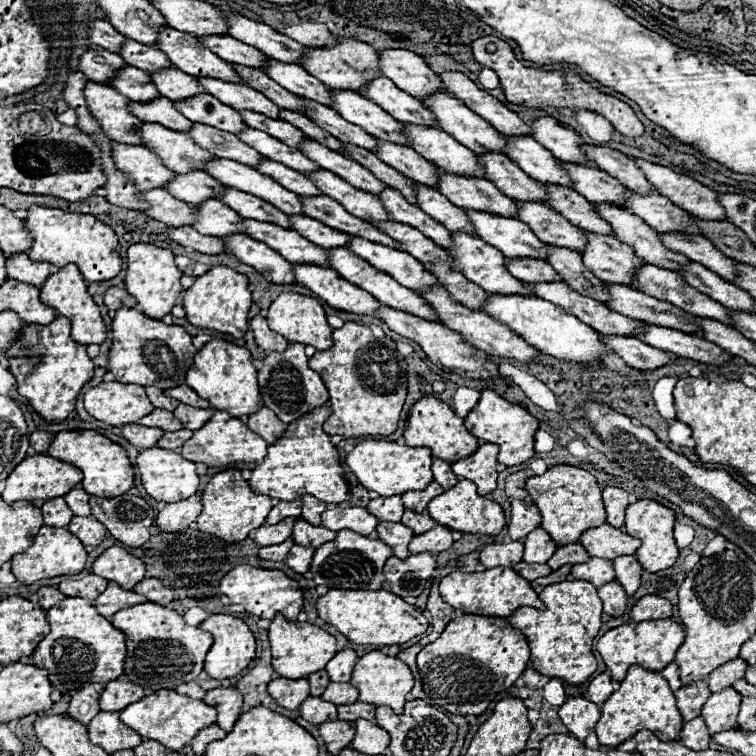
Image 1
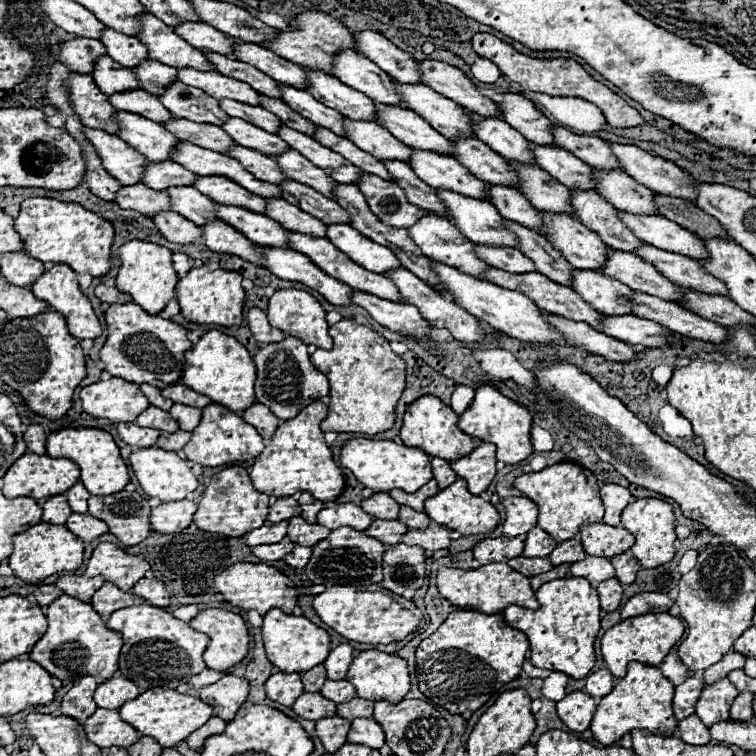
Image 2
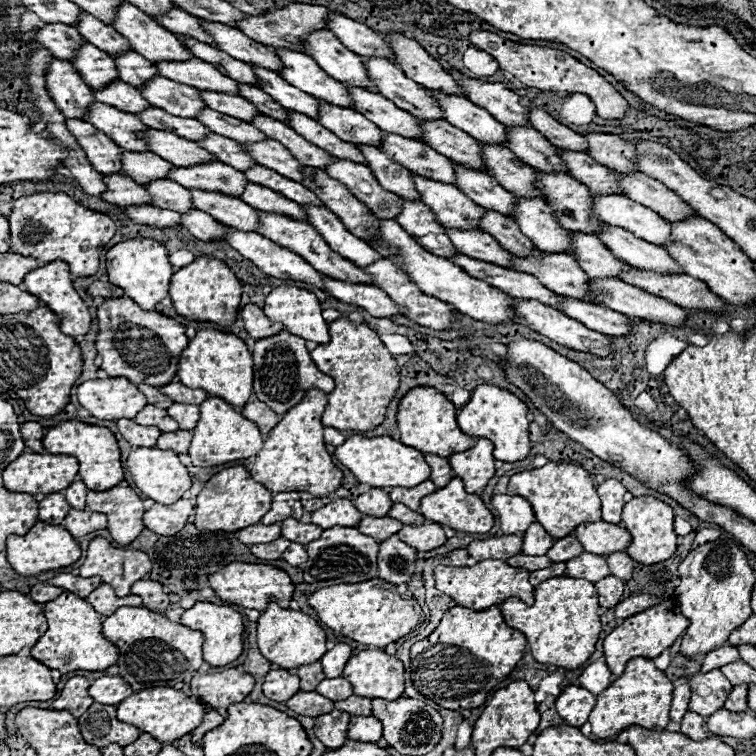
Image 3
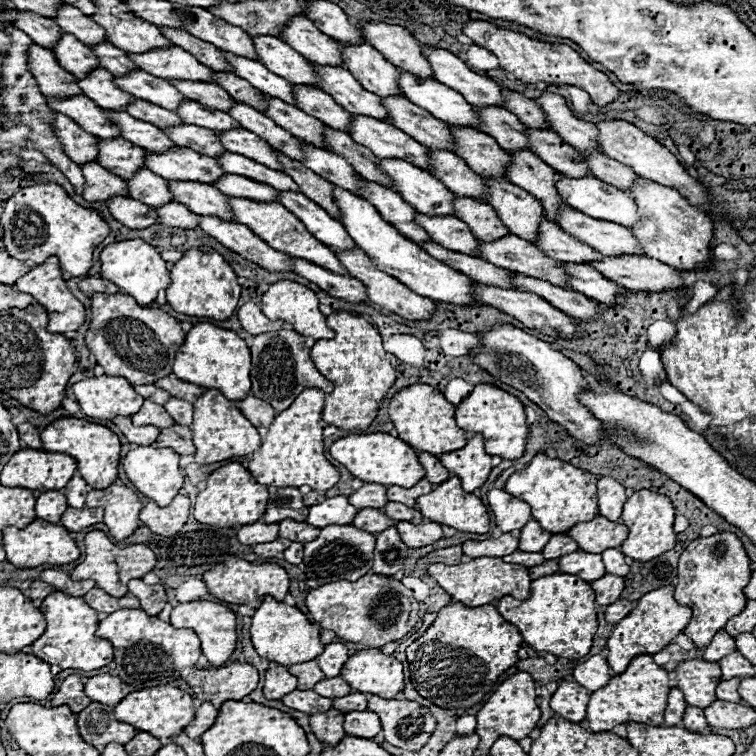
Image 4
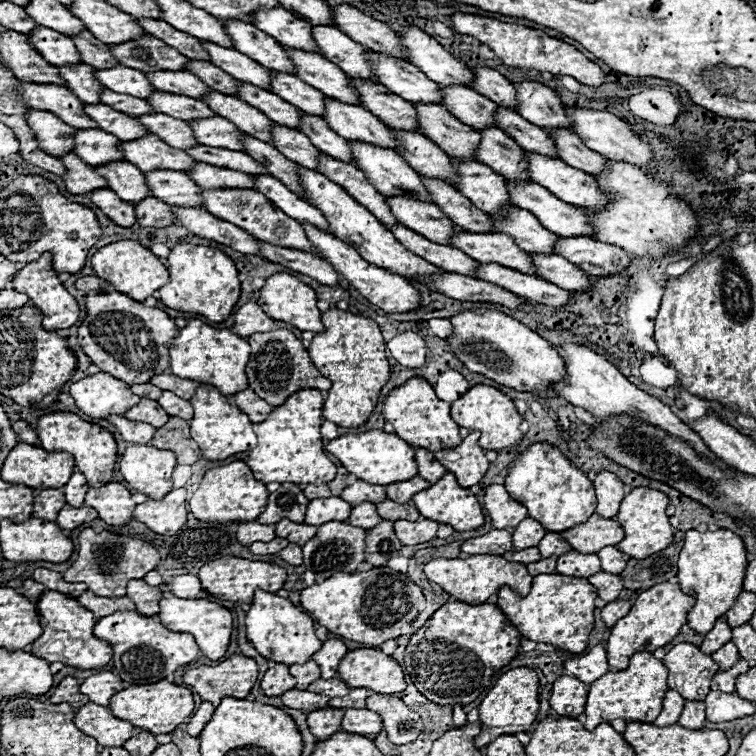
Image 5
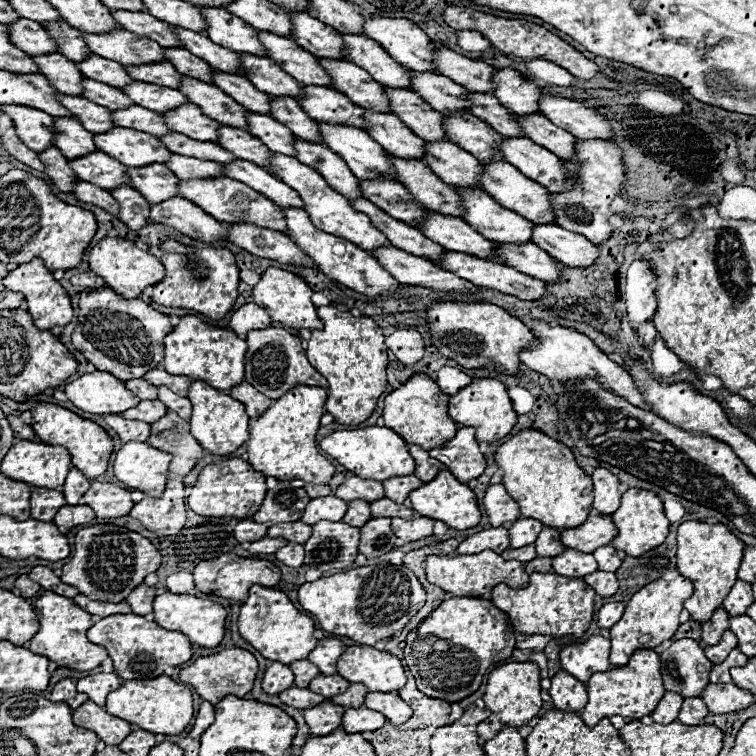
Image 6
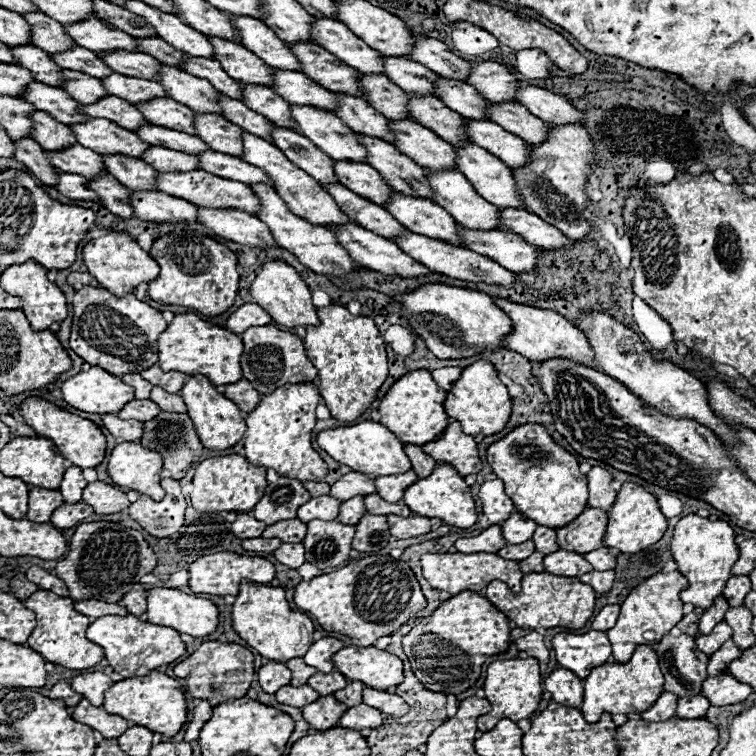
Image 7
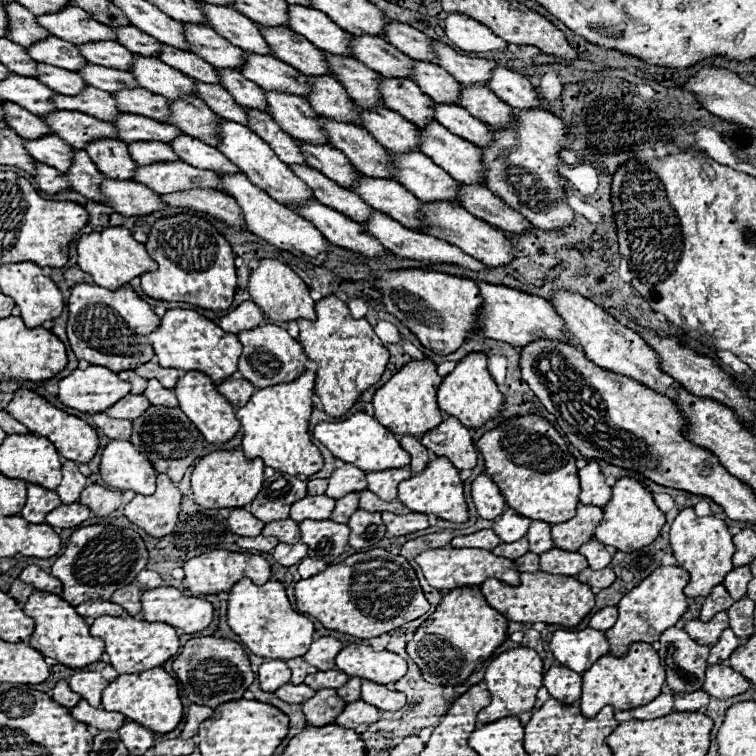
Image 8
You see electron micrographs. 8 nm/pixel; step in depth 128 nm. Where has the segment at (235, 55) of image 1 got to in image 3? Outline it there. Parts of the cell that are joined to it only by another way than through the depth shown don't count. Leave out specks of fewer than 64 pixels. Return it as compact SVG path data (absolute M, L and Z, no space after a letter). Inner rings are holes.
M174 8L168 14L158 16L154 20L158 24L162 24L164 28L168 28L170 32L174 32L174 34L184 34L184 36L194 38L194 40L200 40L204 44L214 44L214 38L204 32L202 24L198 24L198 18L196 16L190 16L188 12L182 12L180 8Z

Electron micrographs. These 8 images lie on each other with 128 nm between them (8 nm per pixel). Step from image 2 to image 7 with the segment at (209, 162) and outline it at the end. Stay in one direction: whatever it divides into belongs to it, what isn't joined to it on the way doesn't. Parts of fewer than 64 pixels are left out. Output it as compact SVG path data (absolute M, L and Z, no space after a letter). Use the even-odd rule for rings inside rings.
M34 82L28 86L24 100L34 104L38 110L48 112L58 122L64 122L64 124L78 124L78 122L82 124L82 120L90 120L88 114L80 112L78 102L62 88L50 88L46 84Z

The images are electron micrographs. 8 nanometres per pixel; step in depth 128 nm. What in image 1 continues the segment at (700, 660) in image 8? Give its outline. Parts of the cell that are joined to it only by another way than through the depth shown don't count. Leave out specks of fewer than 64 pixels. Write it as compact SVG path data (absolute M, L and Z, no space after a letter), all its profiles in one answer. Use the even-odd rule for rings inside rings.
M726 688L722 692L714 692L702 708L702 718L708 726L708 734L714 736L716 732L724 732L736 728L738 704L742 696L734 692L734 688Z

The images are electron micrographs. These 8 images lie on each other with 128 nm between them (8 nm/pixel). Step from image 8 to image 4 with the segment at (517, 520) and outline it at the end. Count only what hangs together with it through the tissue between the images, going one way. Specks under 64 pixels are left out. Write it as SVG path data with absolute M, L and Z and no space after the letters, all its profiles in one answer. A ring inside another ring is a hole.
M530 520L524 528L522 528L522 534L520 534L520 550L522 552L542 552L542 548L548 544L550 540L550 532L542 530L540 524L536 520Z

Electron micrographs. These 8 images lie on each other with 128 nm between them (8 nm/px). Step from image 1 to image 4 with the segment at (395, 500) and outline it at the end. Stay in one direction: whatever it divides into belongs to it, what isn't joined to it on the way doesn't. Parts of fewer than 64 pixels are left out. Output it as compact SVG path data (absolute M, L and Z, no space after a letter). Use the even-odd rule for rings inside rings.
M364 484L360 490L350 494L348 500L358 510L362 510L362 508L384 508L388 504L386 488L380 484Z

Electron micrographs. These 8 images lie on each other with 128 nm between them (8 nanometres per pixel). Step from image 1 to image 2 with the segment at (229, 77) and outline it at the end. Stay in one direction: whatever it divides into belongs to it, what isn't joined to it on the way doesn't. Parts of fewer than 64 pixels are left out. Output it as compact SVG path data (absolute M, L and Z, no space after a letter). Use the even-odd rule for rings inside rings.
M146 14L140 18L140 22L142 34L138 38L142 44L148 46L152 60L158 60L174 68L194 68L204 72L216 70L214 66L210 66L210 60L206 60L206 54L202 50L190 46L156 16Z

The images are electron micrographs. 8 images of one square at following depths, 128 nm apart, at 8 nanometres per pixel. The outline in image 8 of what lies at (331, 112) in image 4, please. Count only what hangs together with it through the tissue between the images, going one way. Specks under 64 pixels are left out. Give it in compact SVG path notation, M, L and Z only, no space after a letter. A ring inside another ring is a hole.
M184 24L184 34L190 42L190 52L198 54L214 68L242 70L244 50L230 44L226 38L216 34L216 30L212 30L210 26Z

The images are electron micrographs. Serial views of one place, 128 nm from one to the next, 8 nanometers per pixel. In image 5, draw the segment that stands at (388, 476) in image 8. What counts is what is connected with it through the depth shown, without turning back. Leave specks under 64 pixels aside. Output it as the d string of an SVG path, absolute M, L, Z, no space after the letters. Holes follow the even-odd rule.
M414 476L412 480L408 482L396 482L396 484L388 484L386 486L386 492L388 492L388 500L394 500L394 502L400 502L400 504L408 504L412 500L414 494L426 490L430 484L420 478L420 476Z

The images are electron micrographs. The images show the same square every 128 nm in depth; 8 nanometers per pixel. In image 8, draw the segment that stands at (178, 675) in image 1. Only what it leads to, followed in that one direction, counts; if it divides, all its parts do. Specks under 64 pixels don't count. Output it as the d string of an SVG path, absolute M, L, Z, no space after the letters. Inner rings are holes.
M100 616L90 626L90 634L104 640L106 654L110 656L110 664L118 670L118 674L138 674L160 666L174 658L180 650L180 642L176 630L164 622L146 622L132 616Z

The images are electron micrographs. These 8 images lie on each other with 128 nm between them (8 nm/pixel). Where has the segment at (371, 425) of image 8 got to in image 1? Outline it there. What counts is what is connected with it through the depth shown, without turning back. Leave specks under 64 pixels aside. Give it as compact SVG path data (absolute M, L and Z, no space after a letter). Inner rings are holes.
M362 440L346 456L346 464L356 474L356 478L364 488L378 492L380 496L400 496L402 492L408 490L424 490L434 480L430 472L432 464L430 448L400 446L396 442L384 442L384 440Z

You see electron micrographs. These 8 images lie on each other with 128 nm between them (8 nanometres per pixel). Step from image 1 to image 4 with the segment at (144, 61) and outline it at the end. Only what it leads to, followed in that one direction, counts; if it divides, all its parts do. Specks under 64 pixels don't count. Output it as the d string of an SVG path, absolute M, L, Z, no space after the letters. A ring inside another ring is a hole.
M70 4L60 6L54 20L58 22L58 26L66 34L76 36L78 40L82 40L88 46L94 46L94 44L100 44L102 40L108 40L108 36L106 36L102 26L94 24L94 20L90 16L78 12L78 8L74 8Z

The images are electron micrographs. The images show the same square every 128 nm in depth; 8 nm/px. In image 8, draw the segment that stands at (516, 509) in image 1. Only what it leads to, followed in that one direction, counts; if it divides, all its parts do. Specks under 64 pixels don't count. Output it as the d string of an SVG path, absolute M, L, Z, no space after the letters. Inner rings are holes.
M484 474L472 482L472 498L480 518L484 520L496 520L506 510L506 500L500 488Z

